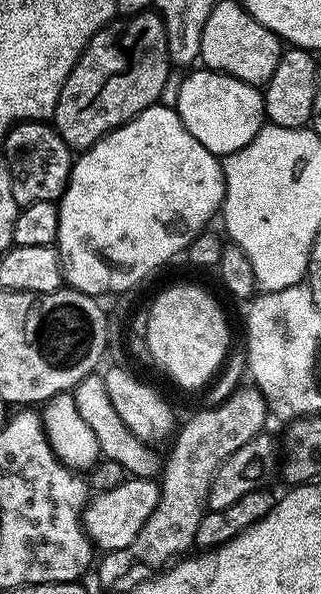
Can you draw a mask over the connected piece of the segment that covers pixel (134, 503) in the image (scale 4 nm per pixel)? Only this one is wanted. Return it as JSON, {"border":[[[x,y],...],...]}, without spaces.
{"border":[[[126,477],[119,485],[98,490],[83,512],[83,526],[90,543],[101,553],[127,549],[131,541],[139,537],[143,525],[147,525],[151,513],[155,513],[160,496],[161,488],[156,478]]]}

